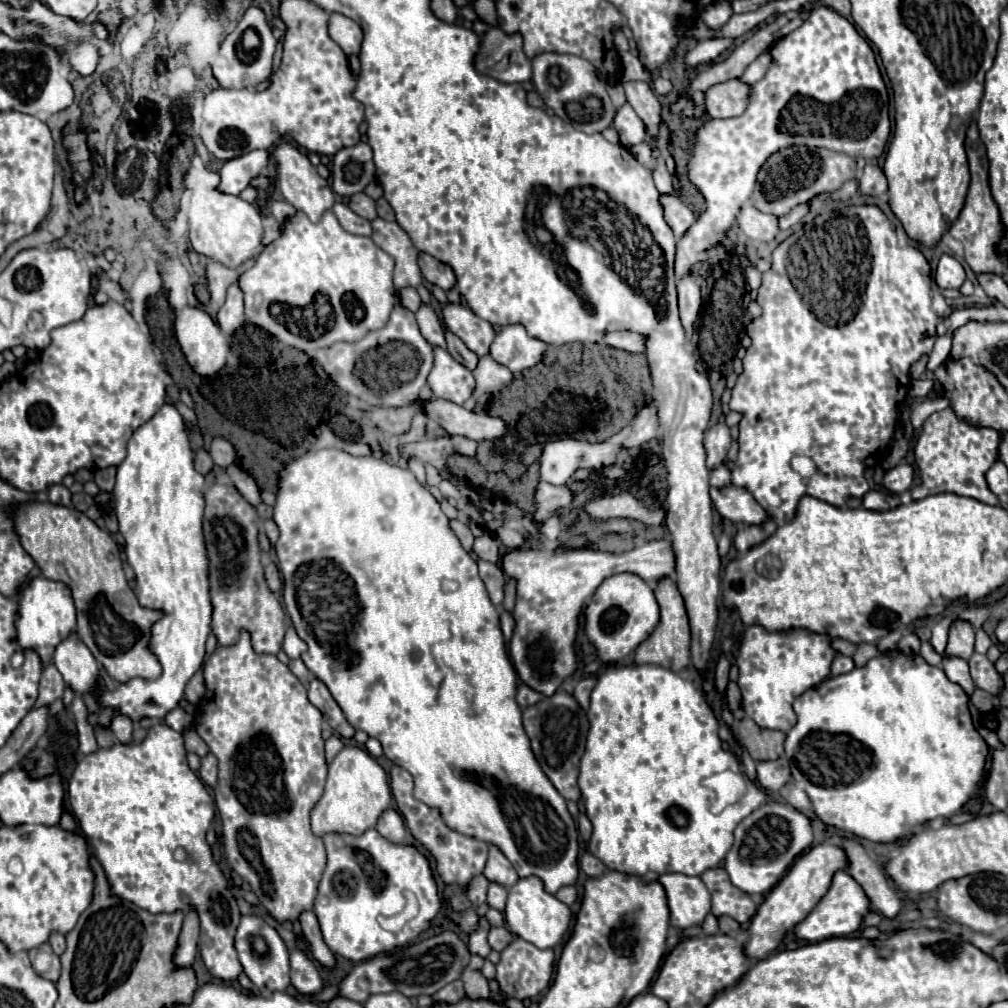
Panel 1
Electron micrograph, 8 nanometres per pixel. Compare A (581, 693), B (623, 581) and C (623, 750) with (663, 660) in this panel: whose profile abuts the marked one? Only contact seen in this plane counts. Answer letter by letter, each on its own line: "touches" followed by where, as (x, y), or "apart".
A: apart
B: touches (658, 619)
C: touches (658, 666)

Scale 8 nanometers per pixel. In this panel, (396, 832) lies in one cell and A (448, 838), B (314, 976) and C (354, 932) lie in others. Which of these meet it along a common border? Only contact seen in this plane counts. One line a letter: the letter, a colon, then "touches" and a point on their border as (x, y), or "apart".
A: touches (402, 818)
B: apart
C: touches (387, 838)

